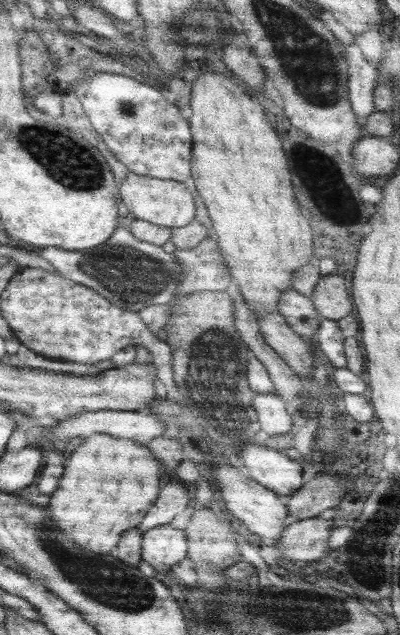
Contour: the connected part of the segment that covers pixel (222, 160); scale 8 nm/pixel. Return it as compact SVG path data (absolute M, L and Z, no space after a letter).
M205 71L197 77L197 81L193 83L193 93L191 93L191 111L193 115L188 119L190 125L190 131L192 136L192 153L191 158L191 175L193 175L194 186L199 192L199 196L202 197L205 208L209 211L208 217L212 221L212 229L210 236L215 237L220 249L221 255L223 256L226 266L230 269L233 279L237 281L239 285L239 295L234 299L234 326L238 331L239 337L244 341L245 345L249 345L249 351L255 356L265 367L270 375L273 393L277 394L281 399L284 399L290 408L290 410L297 414L301 403L304 402L304 390L303 380L297 375L291 367L289 367L284 359L279 356L271 347L269 347L260 332L260 325L258 319L267 312L272 312L277 309L278 299L281 297L285 290L291 289L292 273L302 265L309 263L309 257L311 257L311 251L313 251L313 239L314 233L309 227L309 221L303 217L301 213L301 207L297 205L295 201L295 195L293 195L293 187L291 187L291 173L289 173L289 167L287 167L287 157L285 157L285 151L283 151L283 145L281 145L281 139L275 132L275 129L271 127L268 117L266 116L263 107L249 95L248 91L243 91L241 87L233 79L224 77L222 74L214 73L213 71Z

